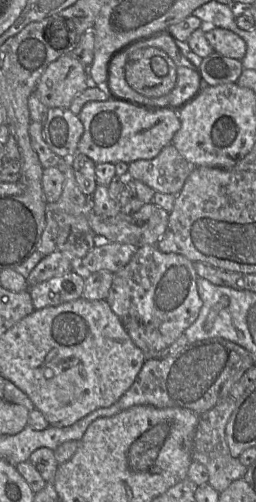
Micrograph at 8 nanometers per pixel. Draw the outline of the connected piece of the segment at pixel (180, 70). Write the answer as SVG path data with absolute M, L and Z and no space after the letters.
M183 66L176 68L177 81L175 87L167 95L158 98L149 98L130 90L126 84L124 89L125 97L129 100L152 108L168 108L176 110L184 104L192 101L200 91L201 75L197 70Z

